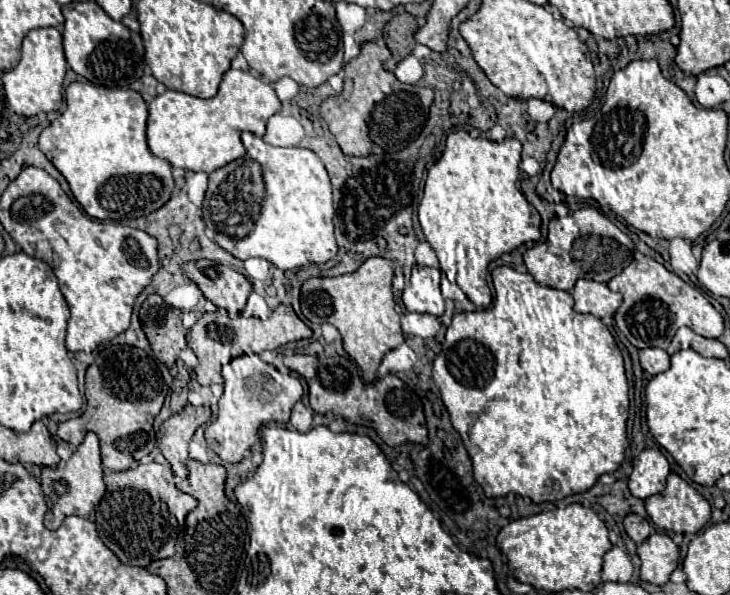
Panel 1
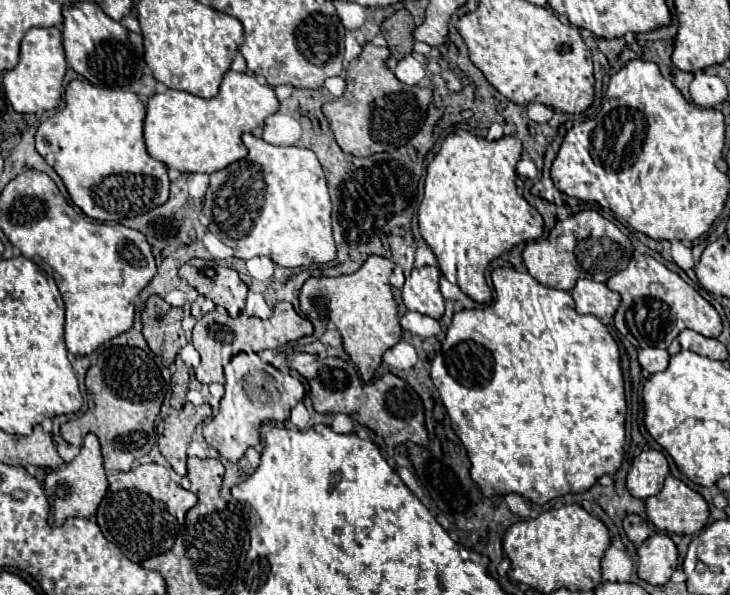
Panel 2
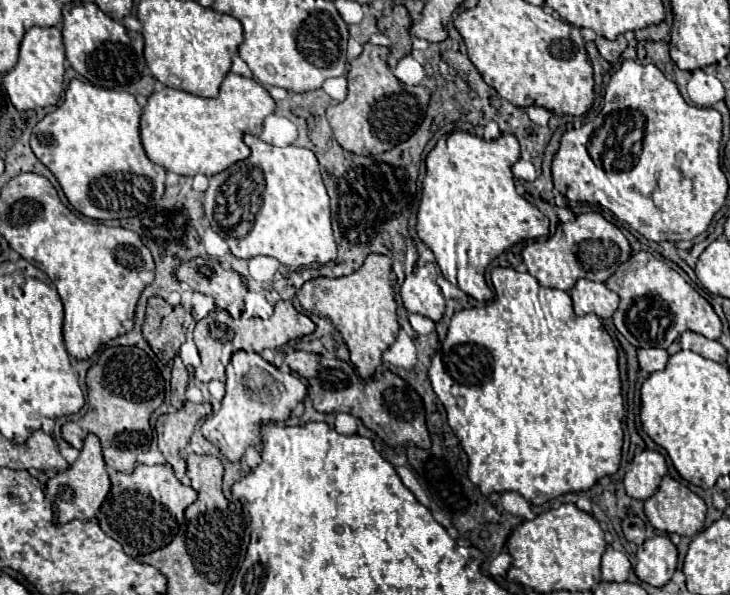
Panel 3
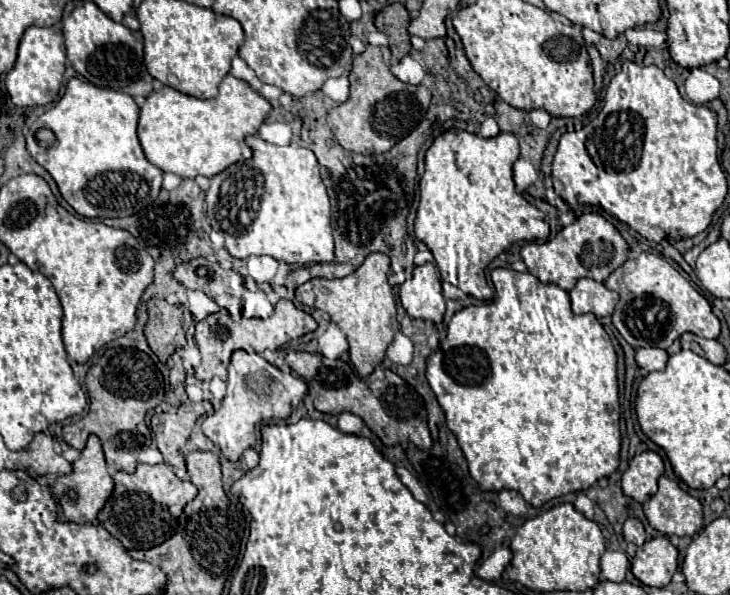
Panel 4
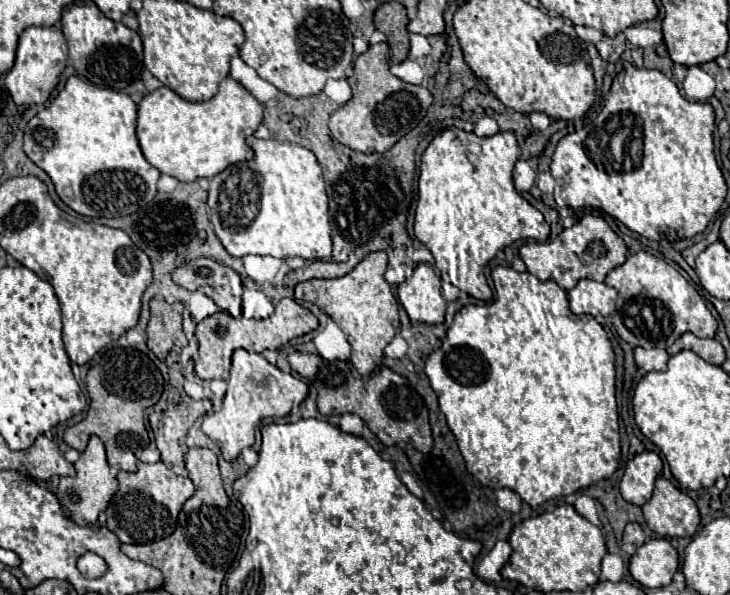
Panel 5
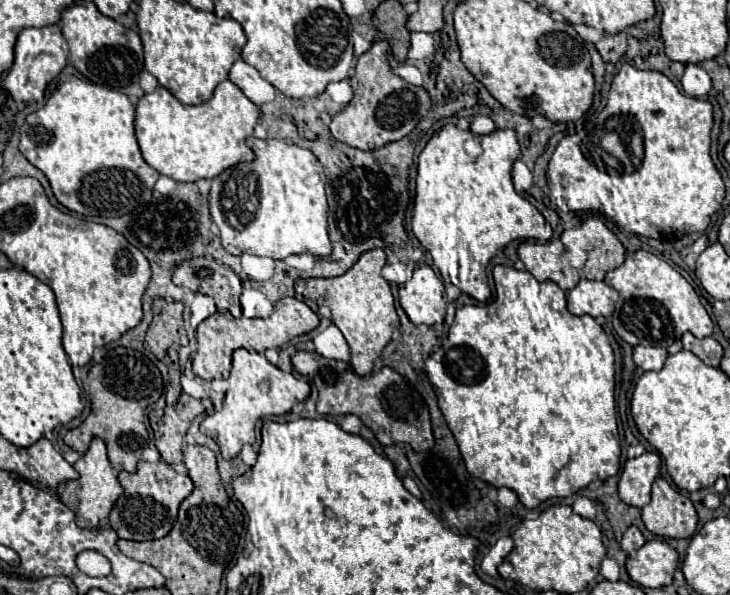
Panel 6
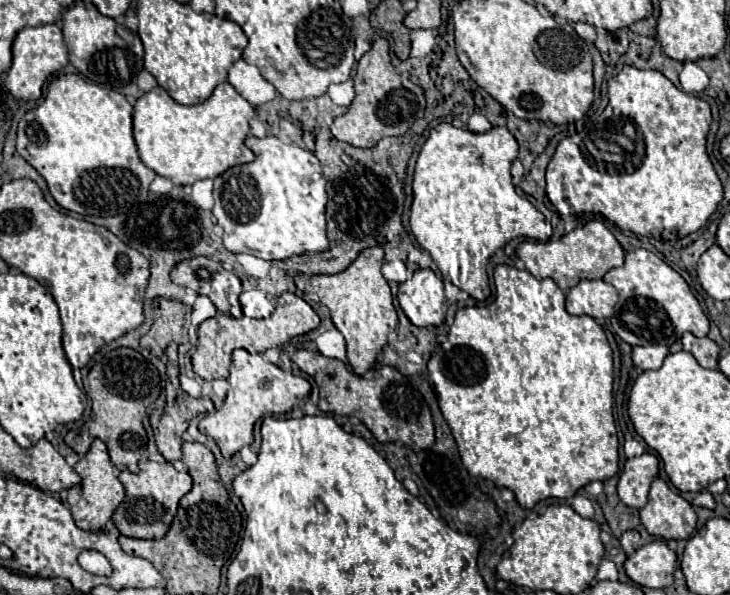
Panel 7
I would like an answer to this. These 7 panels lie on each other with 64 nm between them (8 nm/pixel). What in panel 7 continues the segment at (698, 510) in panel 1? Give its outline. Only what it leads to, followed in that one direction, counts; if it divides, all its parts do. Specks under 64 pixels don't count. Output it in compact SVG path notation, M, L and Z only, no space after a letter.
M656 478L652 482L648 504L640 510L640 520L652 536L664 540L686 540L696 528L696 512L690 502L686 502L678 492L674 492L662 478Z

